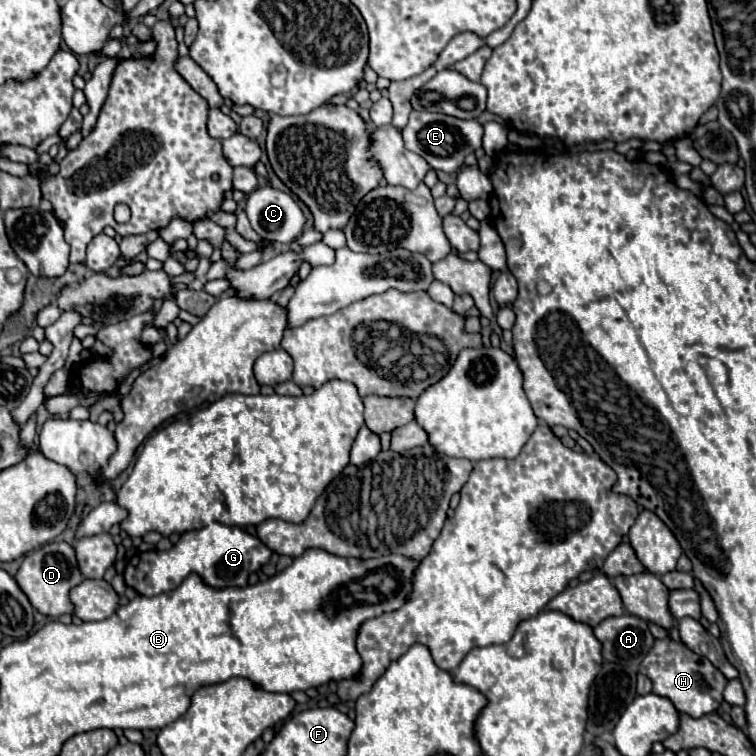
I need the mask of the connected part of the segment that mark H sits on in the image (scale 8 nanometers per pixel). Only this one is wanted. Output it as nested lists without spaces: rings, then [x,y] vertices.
[[[669,636],[655,640],[651,650],[647,652],[647,658],[643,658],[643,662],[639,664],[639,672],[651,680],[653,694],[669,698],[677,712],[689,714],[691,718],[701,718],[713,712],[723,700],[721,692],[727,684],[727,678],[707,658],[695,654],[683,642],[675,642]]]

